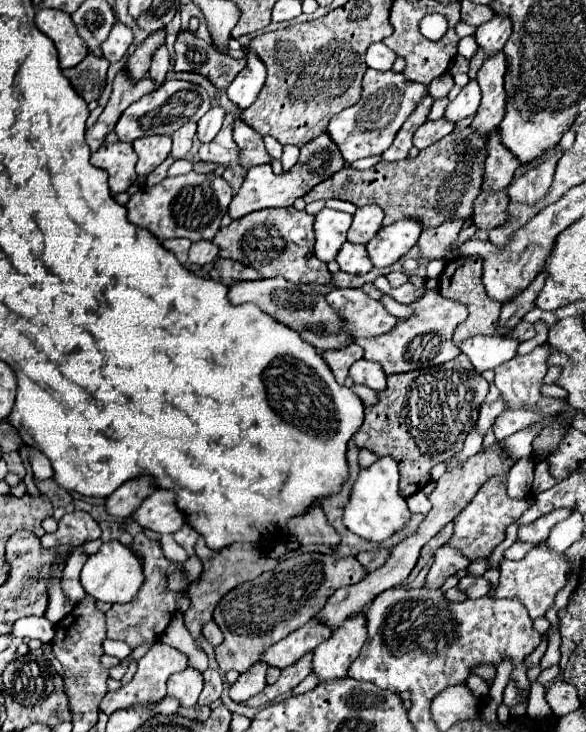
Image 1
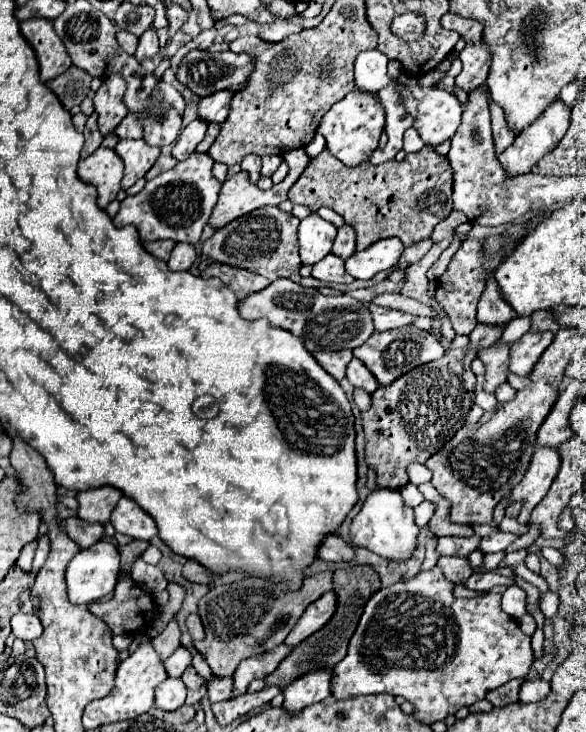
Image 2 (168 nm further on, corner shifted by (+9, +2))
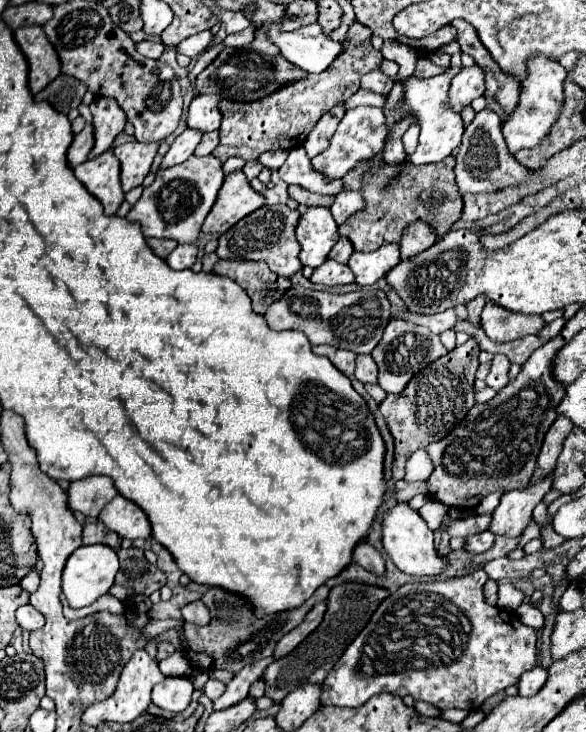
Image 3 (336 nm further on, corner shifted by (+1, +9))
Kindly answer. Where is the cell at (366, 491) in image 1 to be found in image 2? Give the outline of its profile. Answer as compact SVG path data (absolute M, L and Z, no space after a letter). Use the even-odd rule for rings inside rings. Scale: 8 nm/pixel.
M379 487L377 491L369 493L361 513L351 523L351 541L357 547L365 547L379 557L391 561L407 561L417 549L417 535L419 527L415 525L413 509L403 503L399 491L391 491L385 487Z

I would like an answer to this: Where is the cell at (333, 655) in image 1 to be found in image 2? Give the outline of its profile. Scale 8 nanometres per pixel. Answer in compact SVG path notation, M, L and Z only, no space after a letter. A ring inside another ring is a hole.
M321 669L315 673L307 673L293 681L283 691L283 709L291 715L303 711L305 707L323 701L331 695L331 669Z

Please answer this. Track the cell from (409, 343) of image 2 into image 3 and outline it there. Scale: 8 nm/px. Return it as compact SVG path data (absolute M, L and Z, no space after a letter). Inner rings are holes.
M391 320L383 332L383 338L371 352L373 360L379 366L379 386L387 394L399 394L403 386L413 378L413 374L417 374L419 370L423 370L423 366L431 364L443 354L447 354L447 348L441 344L437 334L431 334L431 330L405 320Z

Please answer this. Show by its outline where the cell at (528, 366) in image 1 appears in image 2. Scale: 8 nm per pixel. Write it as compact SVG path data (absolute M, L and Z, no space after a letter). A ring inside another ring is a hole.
M529 331L519 341L511 345L509 353L509 371L517 373L521 377L527 377L541 357L541 353L551 345L553 341L551 331Z

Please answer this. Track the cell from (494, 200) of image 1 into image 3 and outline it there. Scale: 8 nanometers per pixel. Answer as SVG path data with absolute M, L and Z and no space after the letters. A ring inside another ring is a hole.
M485 108L477 112L475 120L465 128L461 148L457 154L455 176L457 176L457 186L461 194L479 194L479 192L499 192L505 188L515 188L519 184L529 182L537 174L535 170L523 166L521 162L515 160L515 156L509 154L501 134L499 116L493 110Z

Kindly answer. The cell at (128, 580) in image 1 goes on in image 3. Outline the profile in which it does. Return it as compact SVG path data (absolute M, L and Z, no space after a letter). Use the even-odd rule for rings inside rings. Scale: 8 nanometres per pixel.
M107 544L81 546L69 556L69 560L65 564L63 594L67 596L67 600L73 608L93 604L99 596L109 592L109 588L113 586L113 578L115 578L117 570L119 570L119 558L117 558L117 552L111 546L107 546Z

